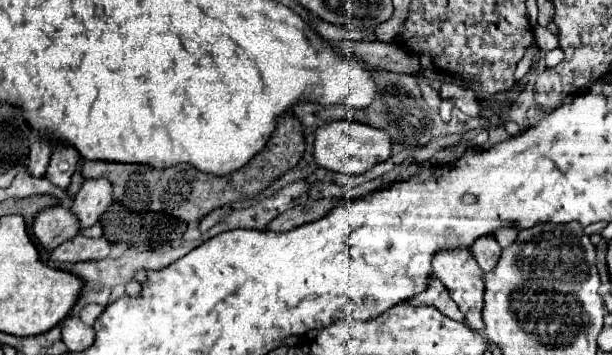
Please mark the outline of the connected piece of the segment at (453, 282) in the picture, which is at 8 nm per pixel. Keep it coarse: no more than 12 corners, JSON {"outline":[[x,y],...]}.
{"outline":[[469,250],[433,258],[465,324],[481,332],[485,274]]}

